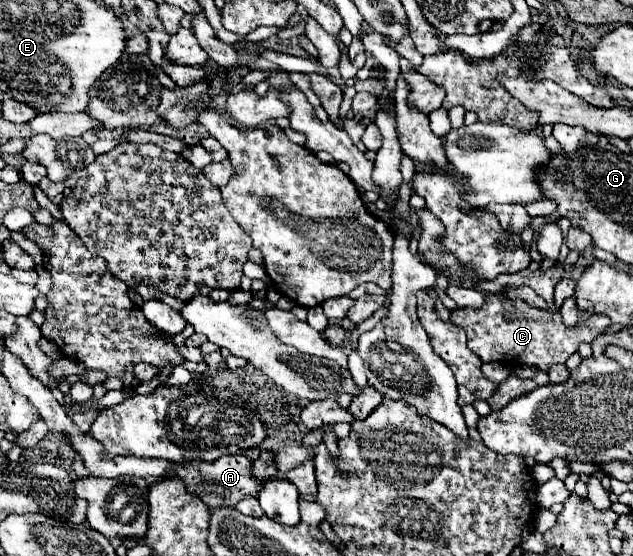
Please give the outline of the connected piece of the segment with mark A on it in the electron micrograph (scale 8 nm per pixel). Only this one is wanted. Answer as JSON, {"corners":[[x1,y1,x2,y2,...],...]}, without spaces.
{"corners":[[223,455,223,457,215,459,213,463,193,461,187,465,179,465,175,469,175,475,181,477,185,481,187,489,191,489,191,493,201,497,209,507,221,507,223,503,231,505,231,503,237,503,245,495,255,497,257,491,261,489,261,481,251,477,251,461,243,455]]}

